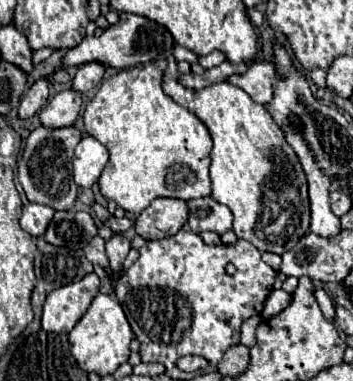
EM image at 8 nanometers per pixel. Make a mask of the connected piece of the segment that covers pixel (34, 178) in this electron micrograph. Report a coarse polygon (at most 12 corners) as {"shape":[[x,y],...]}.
{"shape":[[75,126],[35,128],[19,182],[31,202],[69,210],[77,198]]}

